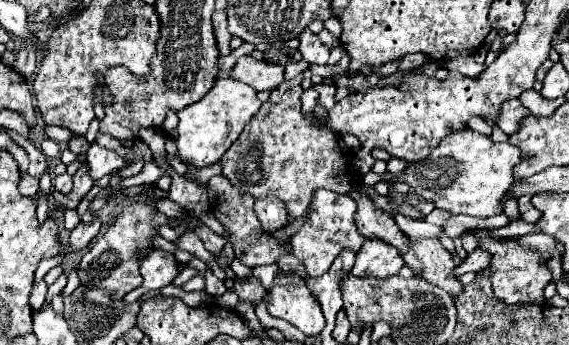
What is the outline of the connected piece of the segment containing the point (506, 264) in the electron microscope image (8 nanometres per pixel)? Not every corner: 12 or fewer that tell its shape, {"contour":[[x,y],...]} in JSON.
{"contour":[[479,238],[493,254],[493,294],[535,302],[551,280],[545,260],[513,238]]}

